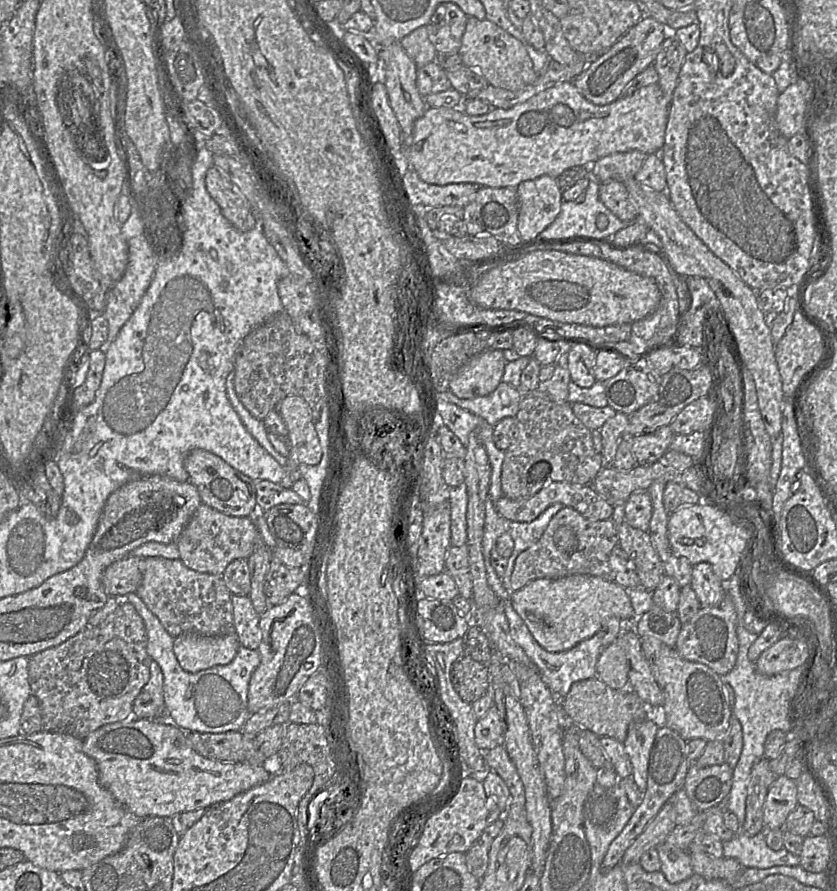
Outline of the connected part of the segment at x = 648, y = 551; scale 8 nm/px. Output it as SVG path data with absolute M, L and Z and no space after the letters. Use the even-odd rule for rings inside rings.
M627 522L618 526L617 532L618 545L630 558L639 577L640 586L653 592L665 573L648 532L636 529Z

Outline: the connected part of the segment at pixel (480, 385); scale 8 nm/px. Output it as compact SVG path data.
M488 348L457 370L450 380L449 390L462 399L486 396L502 381L506 363L503 350Z

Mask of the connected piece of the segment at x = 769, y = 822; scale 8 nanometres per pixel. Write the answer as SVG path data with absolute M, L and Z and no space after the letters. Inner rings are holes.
M782 775L770 785L763 805L765 830L783 829L788 815L798 806L794 780Z

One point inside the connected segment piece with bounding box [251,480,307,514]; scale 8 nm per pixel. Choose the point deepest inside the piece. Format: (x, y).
(268, 494)

